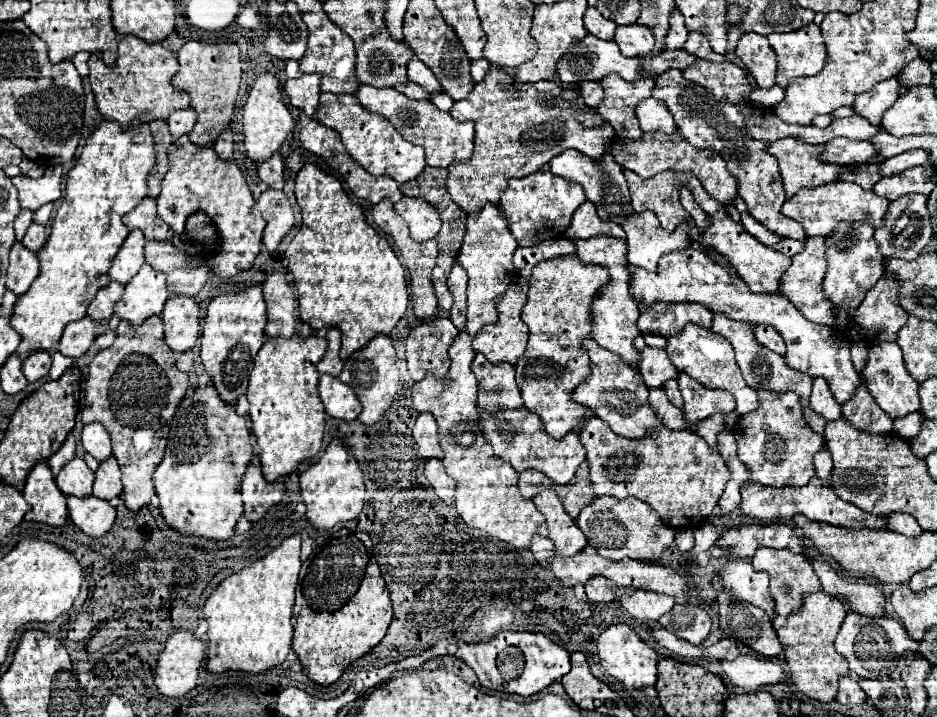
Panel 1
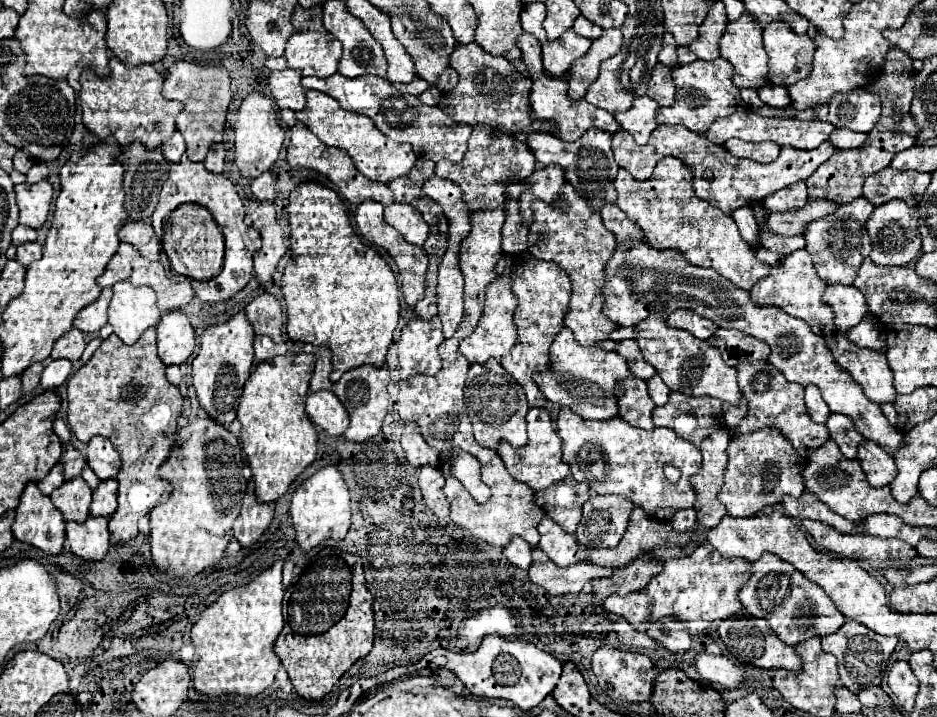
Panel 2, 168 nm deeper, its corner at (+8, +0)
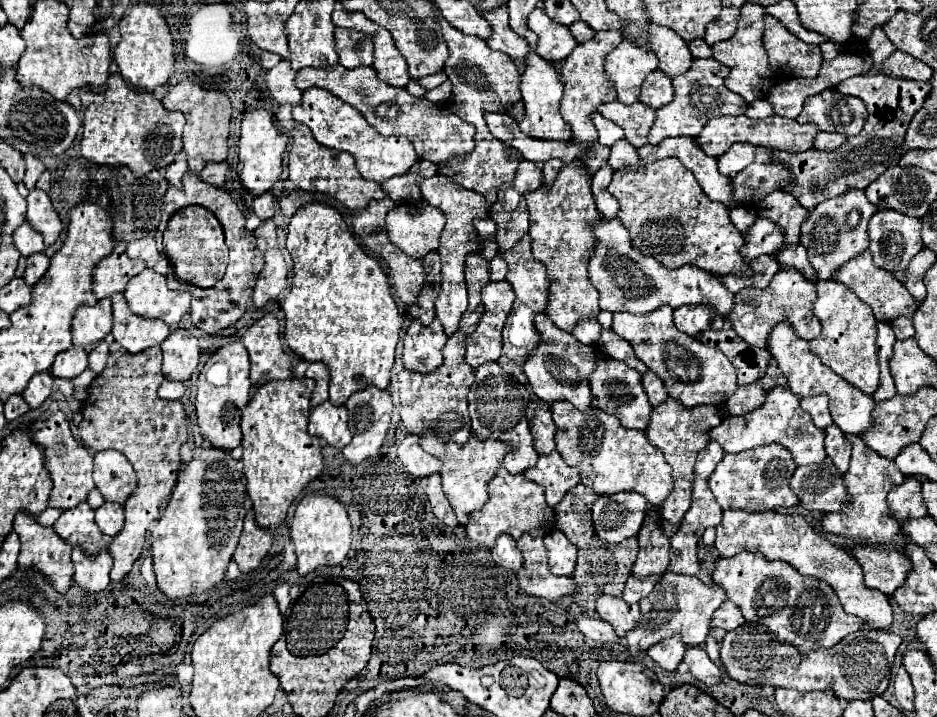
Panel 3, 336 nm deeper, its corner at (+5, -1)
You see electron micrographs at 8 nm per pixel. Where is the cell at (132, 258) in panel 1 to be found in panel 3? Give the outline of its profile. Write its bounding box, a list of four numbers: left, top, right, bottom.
[92,242,146,300]

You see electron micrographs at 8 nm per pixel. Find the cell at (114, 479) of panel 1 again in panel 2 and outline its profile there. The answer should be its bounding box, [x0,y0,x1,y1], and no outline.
[91,479,117,517]

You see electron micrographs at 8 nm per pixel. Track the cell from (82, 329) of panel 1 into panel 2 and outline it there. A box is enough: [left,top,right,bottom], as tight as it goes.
[51,329,85,361]

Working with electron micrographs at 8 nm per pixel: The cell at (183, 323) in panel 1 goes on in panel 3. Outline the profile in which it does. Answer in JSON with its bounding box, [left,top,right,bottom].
[160,330,200,380]

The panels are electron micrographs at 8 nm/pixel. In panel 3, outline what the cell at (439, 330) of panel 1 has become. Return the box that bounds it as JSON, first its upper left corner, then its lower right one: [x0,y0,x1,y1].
[404,320,446,372]

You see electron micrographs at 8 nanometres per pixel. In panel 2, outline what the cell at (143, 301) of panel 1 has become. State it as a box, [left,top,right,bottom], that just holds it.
[109,281,161,345]

